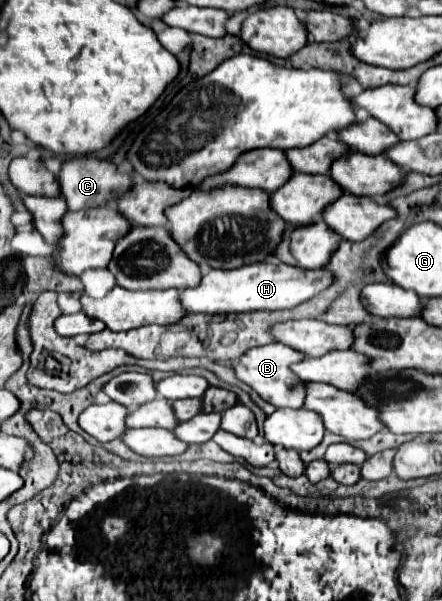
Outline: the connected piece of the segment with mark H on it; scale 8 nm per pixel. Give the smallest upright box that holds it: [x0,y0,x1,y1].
[180,263,334,313]

